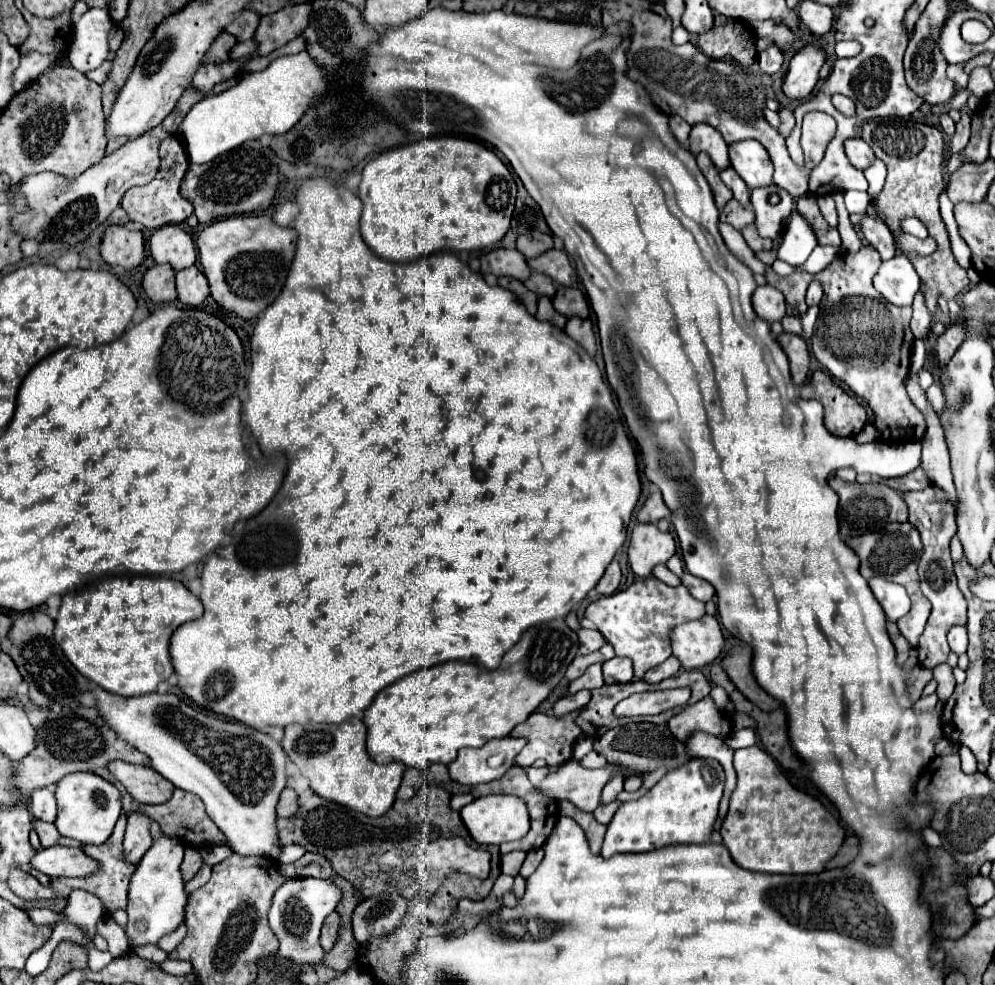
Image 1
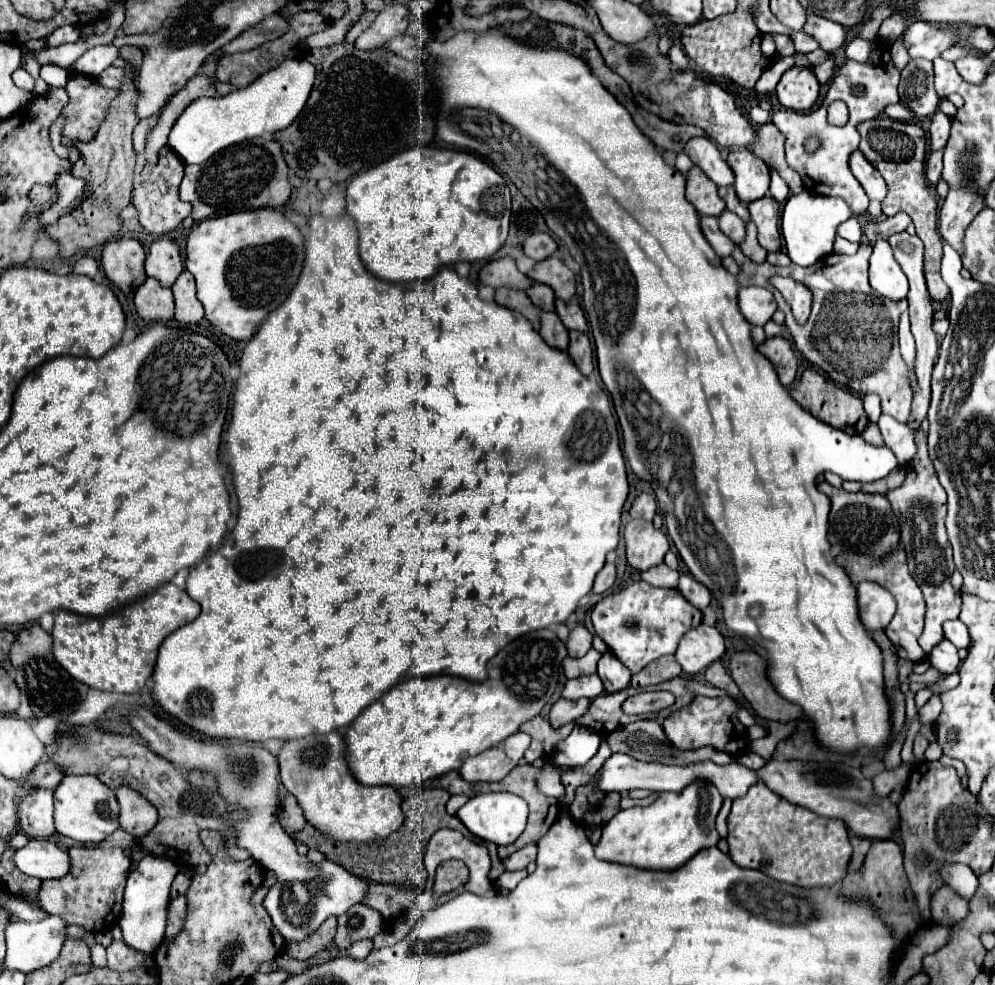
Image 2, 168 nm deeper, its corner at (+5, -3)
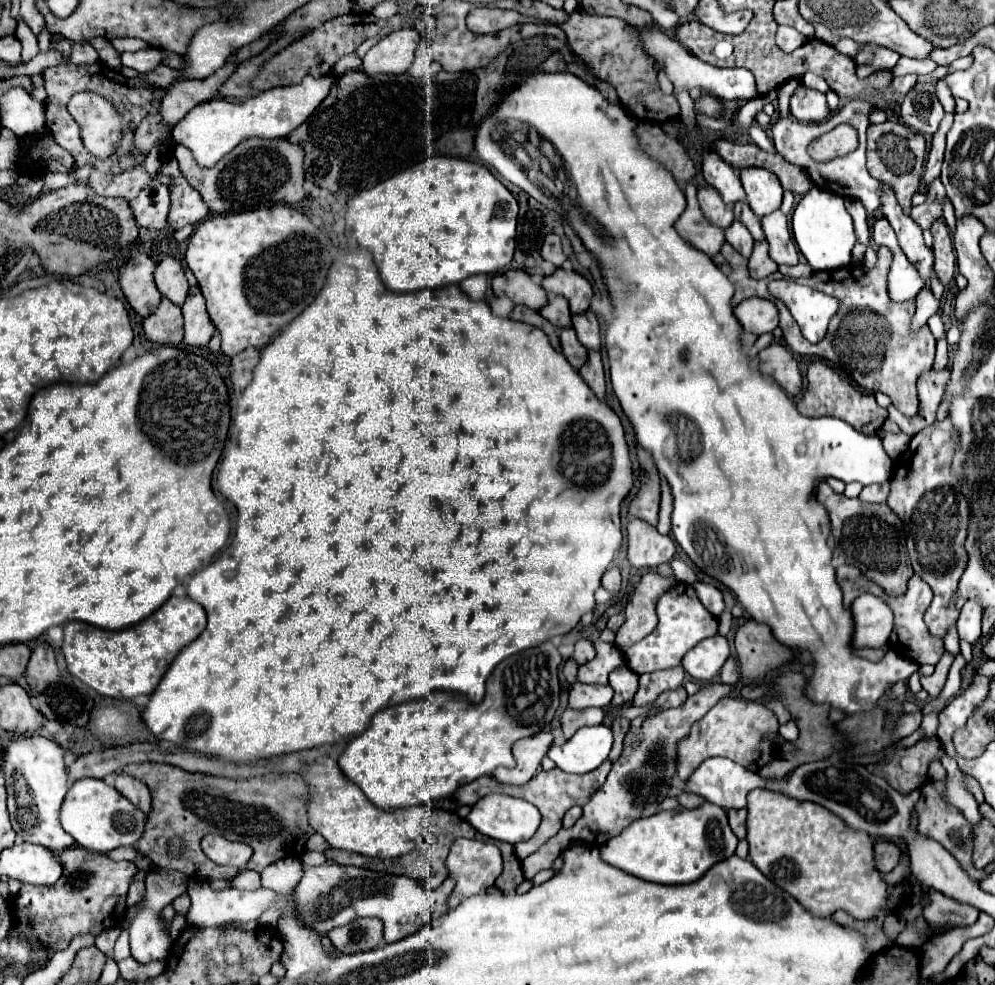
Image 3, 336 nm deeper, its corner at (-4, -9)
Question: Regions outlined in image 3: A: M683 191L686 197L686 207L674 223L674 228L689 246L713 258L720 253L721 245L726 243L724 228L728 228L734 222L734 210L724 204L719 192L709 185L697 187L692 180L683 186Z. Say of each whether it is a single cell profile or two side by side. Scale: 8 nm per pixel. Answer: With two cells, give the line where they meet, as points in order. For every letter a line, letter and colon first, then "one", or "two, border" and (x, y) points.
A: two, border (697, 187), (696, 200), (700, 212), (711, 223), (723, 228)

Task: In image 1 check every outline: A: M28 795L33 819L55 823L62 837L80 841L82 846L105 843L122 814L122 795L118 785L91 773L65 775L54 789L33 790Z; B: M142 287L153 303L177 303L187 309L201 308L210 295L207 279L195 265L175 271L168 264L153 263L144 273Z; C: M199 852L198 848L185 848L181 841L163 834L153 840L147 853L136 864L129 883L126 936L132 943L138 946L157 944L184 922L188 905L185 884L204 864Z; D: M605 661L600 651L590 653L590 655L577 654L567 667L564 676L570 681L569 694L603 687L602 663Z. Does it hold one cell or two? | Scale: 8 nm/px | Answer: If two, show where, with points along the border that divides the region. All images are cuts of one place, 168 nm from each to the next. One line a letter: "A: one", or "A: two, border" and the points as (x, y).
A: two, border (54, 789), (56, 808), (54, 822)
B: two, border (176, 271), (174, 275), (177, 302)
C: two, border (186, 848), (183, 851), (183, 858), (179, 867), (181, 878), (185, 882)
D: two, border (601, 664), (594, 662), (579, 676), (570, 681)

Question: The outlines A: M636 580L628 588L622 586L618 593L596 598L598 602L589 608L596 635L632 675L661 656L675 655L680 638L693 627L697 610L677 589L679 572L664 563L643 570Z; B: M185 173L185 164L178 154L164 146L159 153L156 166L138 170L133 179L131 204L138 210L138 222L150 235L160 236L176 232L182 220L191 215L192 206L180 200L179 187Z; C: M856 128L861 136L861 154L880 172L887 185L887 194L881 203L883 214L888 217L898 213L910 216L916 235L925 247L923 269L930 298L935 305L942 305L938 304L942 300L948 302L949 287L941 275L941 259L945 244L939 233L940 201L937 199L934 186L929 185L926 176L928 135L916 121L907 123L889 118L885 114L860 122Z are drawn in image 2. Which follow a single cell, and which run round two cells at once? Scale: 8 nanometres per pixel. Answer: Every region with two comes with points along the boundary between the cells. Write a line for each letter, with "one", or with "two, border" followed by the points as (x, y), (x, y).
A: two, border (639, 578), (654, 586), (676, 589)
B: one
C: one

